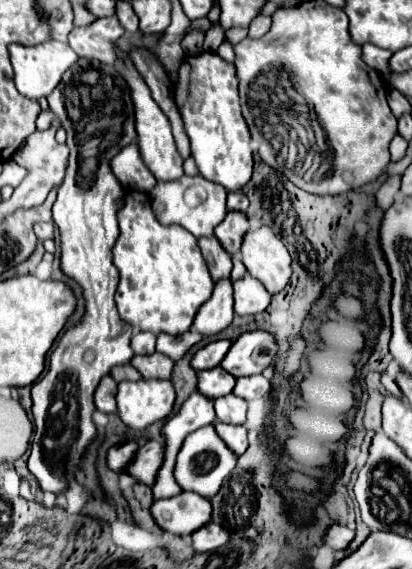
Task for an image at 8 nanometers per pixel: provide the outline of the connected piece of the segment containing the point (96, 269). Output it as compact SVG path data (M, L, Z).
M79 58L79 62L63 74L63 80L47 98L47 102L55 118L67 130L67 146L71 148L65 180L59 186L57 200L53 204L53 222L57 224L61 232L61 270L83 288L85 302L87 302L87 312L83 320L75 328L63 334L61 342L51 354L49 372L45 374L45 378L37 380L31 390L35 430L33 430L33 440L31 440L29 472L37 478L43 492L61 494L75 478L75 472L81 466L87 446L97 436L97 428L93 424L93 412L97 410L93 404L93 394L95 394L95 388L99 386L99 380L103 376L109 376L113 366L129 364L134 356L129 346L132 328L119 318L117 306L113 300L117 284L119 284L119 270L113 264L111 250L119 236L117 212L123 206L125 190L119 184L119 180L115 180L115 174L111 172L111 156L115 156L119 148L125 148L127 144L135 142L135 112L131 112L131 98L127 96L127 80L119 76L117 66L111 66L99 60L89 60L89 58Z

